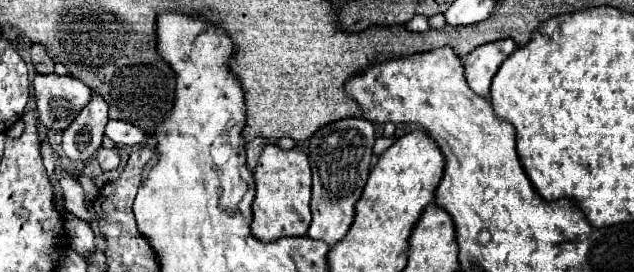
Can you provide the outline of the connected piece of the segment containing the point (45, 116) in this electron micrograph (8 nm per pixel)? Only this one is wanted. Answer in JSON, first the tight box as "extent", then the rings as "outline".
{"extent":[34,75,92,131],"outline":[[[36,75],[34,77],[36,109],[40,123],[48,129],[64,131],[78,113],[88,105],[92,91],[70,75]]]}

